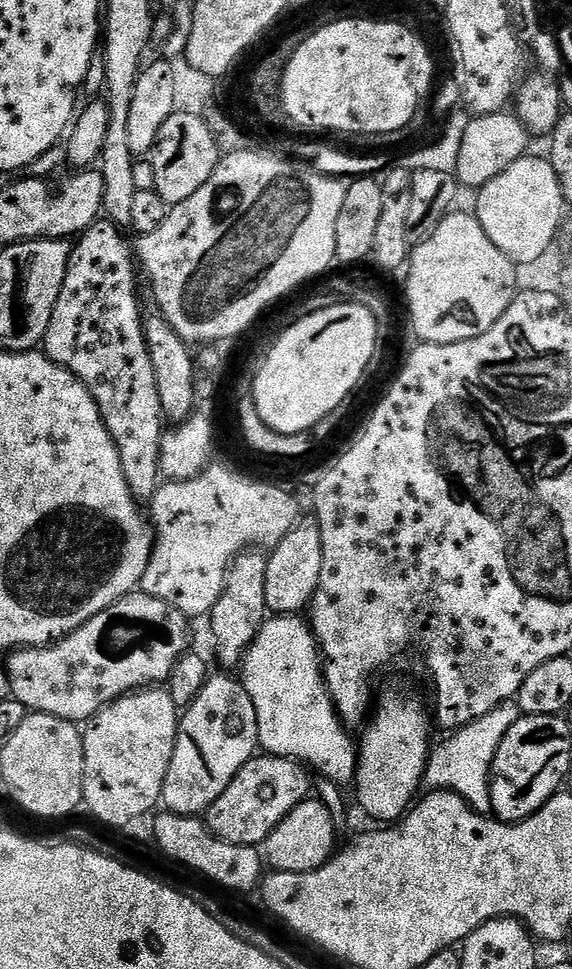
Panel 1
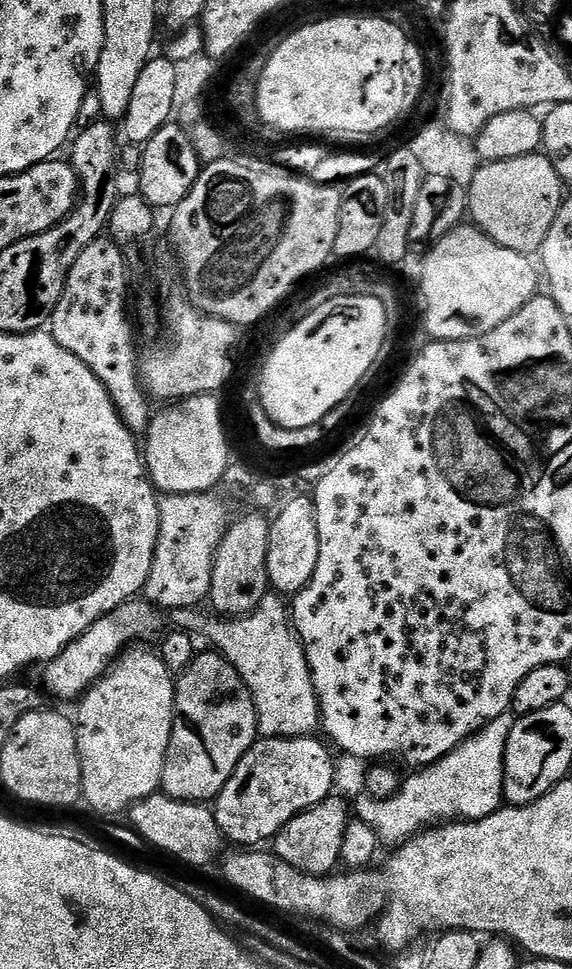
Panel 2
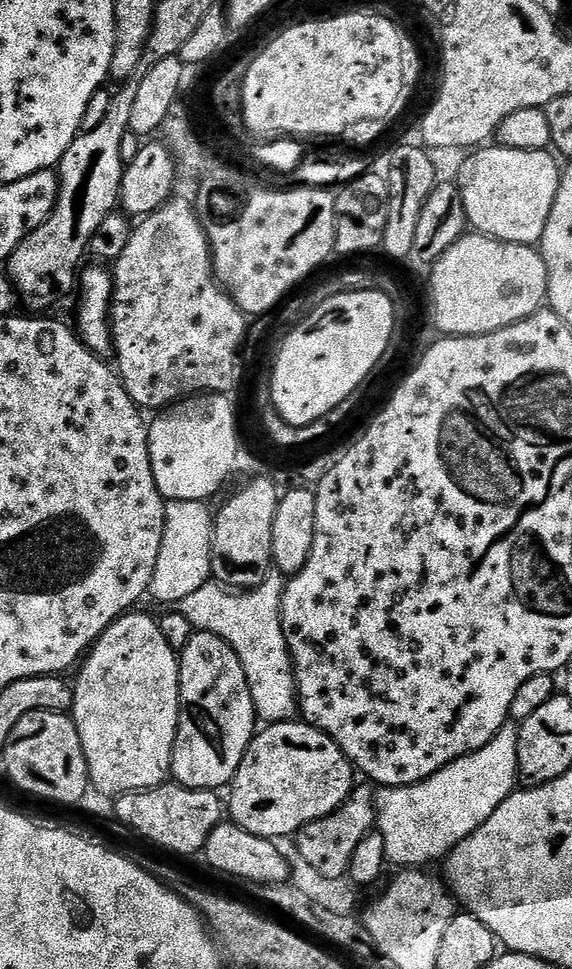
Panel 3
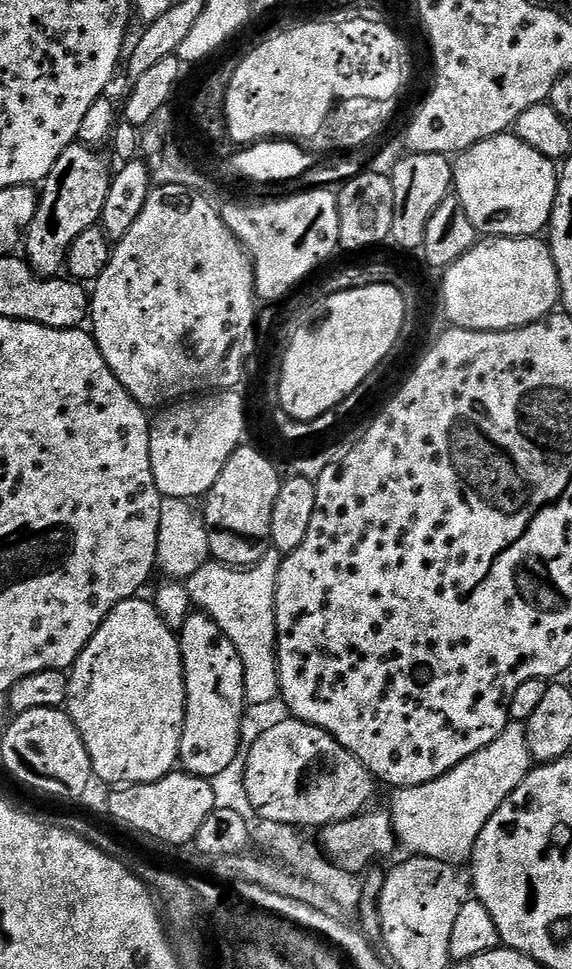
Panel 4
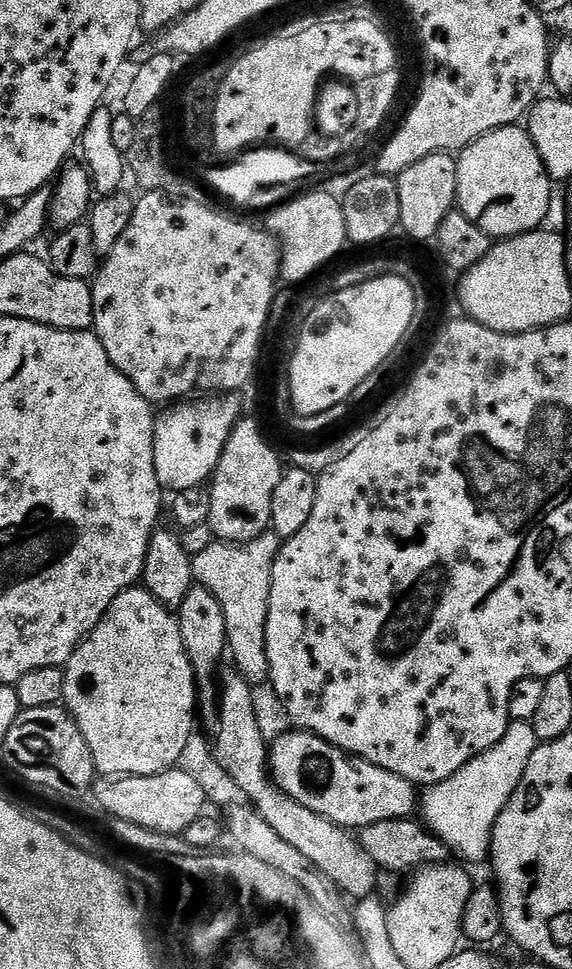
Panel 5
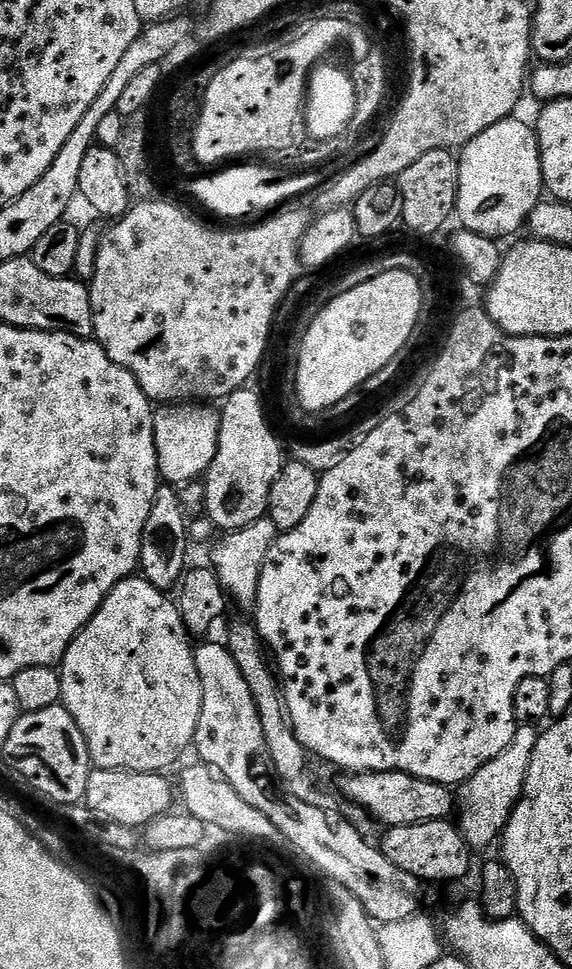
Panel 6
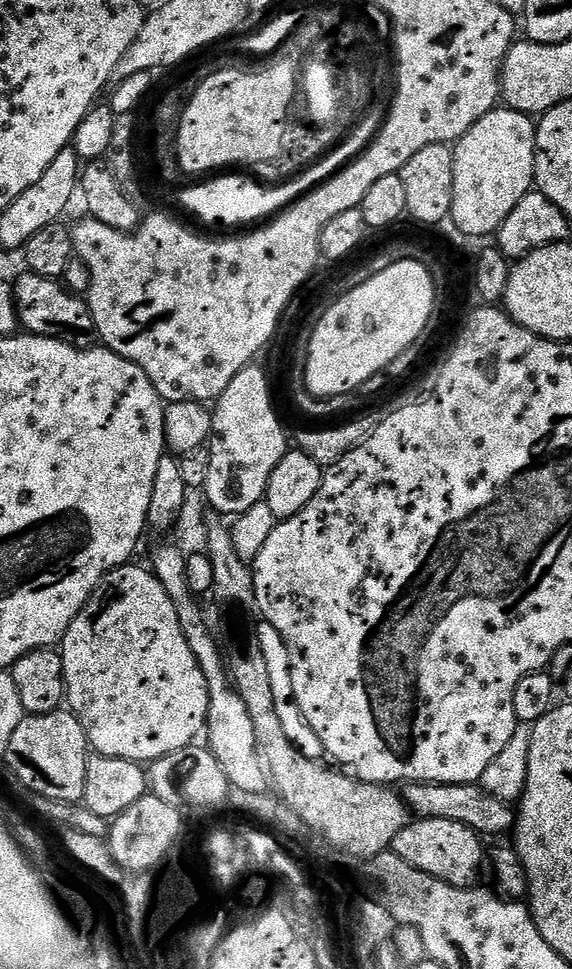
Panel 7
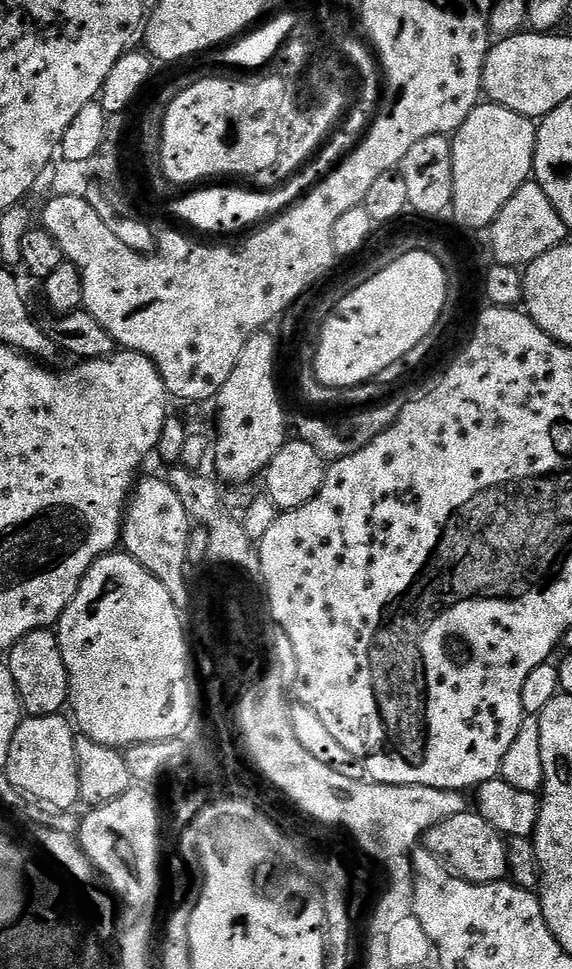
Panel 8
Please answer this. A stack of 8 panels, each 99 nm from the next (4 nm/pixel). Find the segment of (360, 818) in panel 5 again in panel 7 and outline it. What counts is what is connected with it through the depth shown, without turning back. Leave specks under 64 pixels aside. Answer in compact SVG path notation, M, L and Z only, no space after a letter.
M408 782L403 785L404 803L417 817L446 818L446 822L462 822L468 828L479 832L481 837L504 836L516 826L516 812L513 805L506 800L494 798L479 783L475 784L422 784Z

